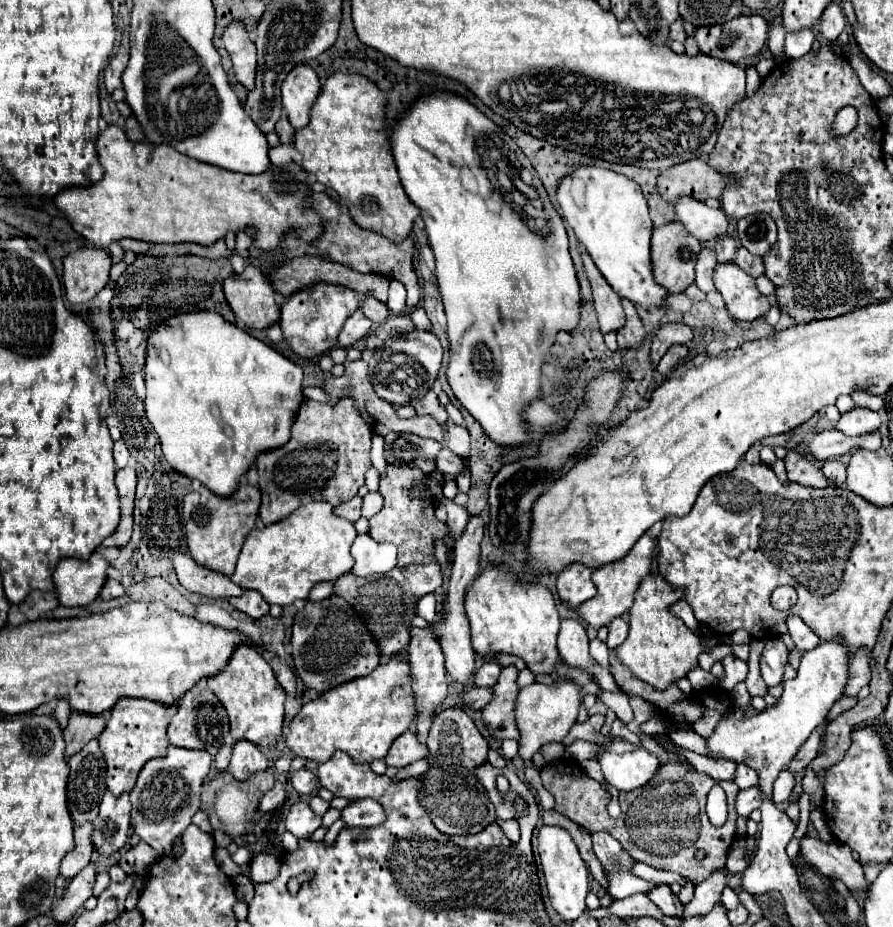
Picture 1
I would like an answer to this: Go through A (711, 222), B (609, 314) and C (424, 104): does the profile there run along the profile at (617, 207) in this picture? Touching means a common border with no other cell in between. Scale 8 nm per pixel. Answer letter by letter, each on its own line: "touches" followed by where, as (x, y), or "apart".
A: apart
B: touches (600, 271)
C: touches (561, 217)

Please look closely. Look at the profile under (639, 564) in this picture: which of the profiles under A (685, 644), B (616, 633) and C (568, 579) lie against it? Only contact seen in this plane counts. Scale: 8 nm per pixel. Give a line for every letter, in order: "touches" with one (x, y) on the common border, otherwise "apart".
A: touches (636, 590)
B: touches (612, 620)
C: touches (595, 590)

